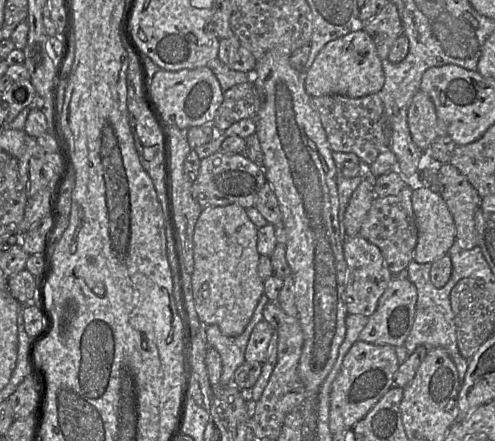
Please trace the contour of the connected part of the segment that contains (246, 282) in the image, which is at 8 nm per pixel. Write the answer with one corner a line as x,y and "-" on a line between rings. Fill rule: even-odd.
237,204
203,208
194,228
191,287
195,309
204,325
216,325
226,336
243,333
264,294
264,281
257,272
257,231

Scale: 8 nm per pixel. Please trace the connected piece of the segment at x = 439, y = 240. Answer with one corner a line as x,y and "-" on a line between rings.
414,180
412,182
408,181
408,185
413,189
411,204
418,233
413,261
419,264
432,264
438,258
446,255
456,240
454,221
440,194
433,192
427,187
418,186

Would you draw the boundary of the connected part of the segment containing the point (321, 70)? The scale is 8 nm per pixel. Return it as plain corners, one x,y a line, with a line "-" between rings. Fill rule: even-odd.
363,29
352,30
345,36
328,42
304,74
305,90
310,97
330,94
360,98
378,93
384,85
382,60
370,35

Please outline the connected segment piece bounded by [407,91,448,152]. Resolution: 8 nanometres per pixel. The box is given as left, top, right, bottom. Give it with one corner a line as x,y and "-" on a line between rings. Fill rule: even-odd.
422,91
412,97
407,123
412,141
423,152
437,137
448,135
444,124
436,115
432,100

